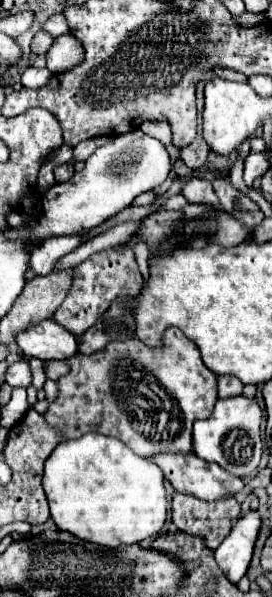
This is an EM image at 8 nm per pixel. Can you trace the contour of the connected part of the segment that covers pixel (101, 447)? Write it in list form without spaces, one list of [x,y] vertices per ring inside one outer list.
[[[95,432],[83,434],[77,440],[65,440],[51,452],[45,462],[43,488],[51,506],[51,518],[59,530],[71,532],[87,542],[95,542],[107,548],[139,544],[151,536],[157,536],[167,518],[165,476],[159,466],[155,466],[153,460],[131,452],[121,440]]]

